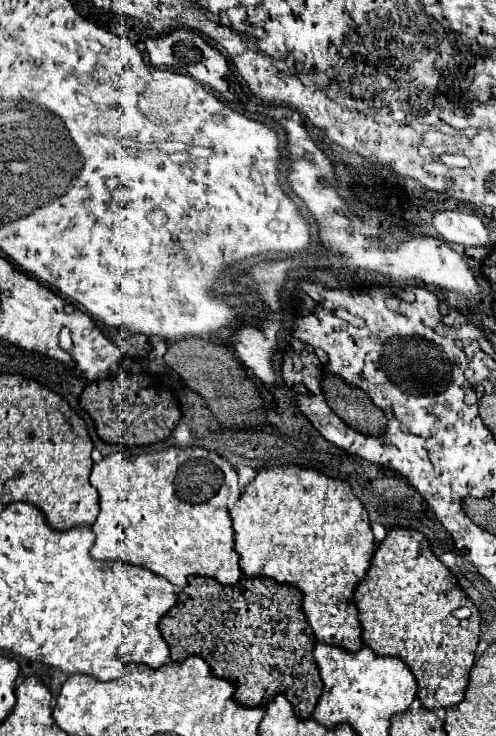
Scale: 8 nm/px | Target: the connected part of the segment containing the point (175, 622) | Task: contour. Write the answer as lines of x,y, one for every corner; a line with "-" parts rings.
190,577
188,579
188,587
180,591
176,605
162,617
162,621
160,621
160,633
166,639
168,647
170,647
170,659
174,663
180,663
180,661
184,661
190,655
202,657
210,665
210,669
212,669
212,673
216,677
222,677
222,679
226,679
226,681
230,681
234,685
234,689
236,689
234,691
234,701
238,705
242,705
242,707
266,707
276,695
282,693
292,703
294,713
300,719
310,719
312,717
312,711
316,709
318,699
320,699
320,693
322,693
322,679
318,675
318,667
316,667
316,661
314,661
314,655
312,655
314,645
316,645
316,637
314,637
314,633
312,633
312,629
310,629
310,625
306,621
306,615
302,611
302,593
296,587
282,585
282,583
276,583
276,581
266,579
266,577
254,577
254,579
252,577
242,577
236,585
220,585
218,581
208,579
208,577

